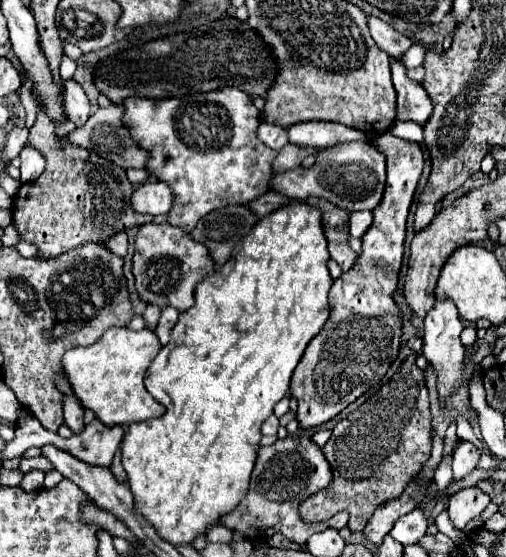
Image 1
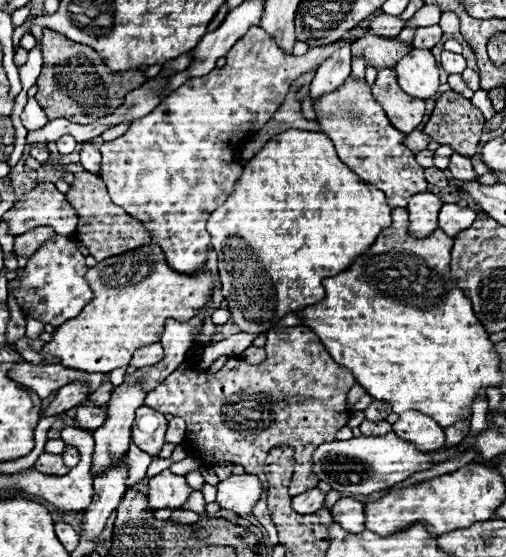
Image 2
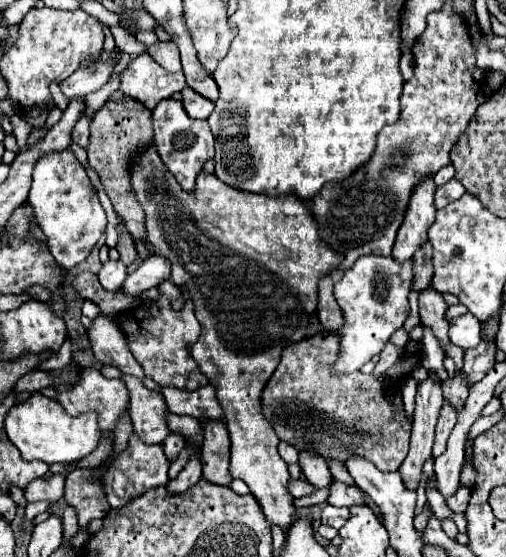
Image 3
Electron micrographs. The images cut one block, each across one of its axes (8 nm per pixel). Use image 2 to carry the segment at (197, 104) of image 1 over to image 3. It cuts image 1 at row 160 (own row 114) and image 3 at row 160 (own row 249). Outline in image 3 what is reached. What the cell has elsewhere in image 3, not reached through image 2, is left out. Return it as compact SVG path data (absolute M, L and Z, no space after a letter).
M162 100L154 112L154 148L158 150L166 170L178 180L178 184L186 190L192 192L196 184L196 176L202 172L202 166L206 160L214 158L214 136L210 132L210 126L206 120L194 120L186 114L184 106L180 100Z

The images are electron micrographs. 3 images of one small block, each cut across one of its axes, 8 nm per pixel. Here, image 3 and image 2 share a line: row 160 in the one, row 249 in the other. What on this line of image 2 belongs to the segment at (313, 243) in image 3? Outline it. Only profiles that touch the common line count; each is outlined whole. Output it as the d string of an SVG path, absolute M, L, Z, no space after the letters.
M146 244L128 250L124 254L112 256L108 260L102 260L86 272L86 280L94 292L94 300L88 306L84 306L84 310L74 320L66 320L66 324L56 328L54 340L42 348L42 354L58 356L62 360L60 364L68 368L84 370L84 372L102 372L102 374L108 374L120 366L128 366L134 350L146 344L160 342L160 334L164 332L164 324L168 318L176 322L186 322L194 318L196 312L204 308L206 302L214 296L214 290L220 284L220 280L208 268L202 268L198 274L192 276L174 272L168 266L166 256L158 244Z

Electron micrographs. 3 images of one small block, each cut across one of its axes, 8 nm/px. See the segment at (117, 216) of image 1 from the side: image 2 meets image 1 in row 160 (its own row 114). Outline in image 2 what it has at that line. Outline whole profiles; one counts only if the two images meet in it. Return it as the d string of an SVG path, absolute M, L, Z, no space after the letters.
M48 28L42 30L40 50L44 64L42 74L36 80L36 100L46 112L48 120L66 118L74 124L92 124L122 106L124 96L134 88L140 88L146 80L144 70L138 68L126 72L112 72L106 64L102 64L102 60L92 48L74 44L64 34Z

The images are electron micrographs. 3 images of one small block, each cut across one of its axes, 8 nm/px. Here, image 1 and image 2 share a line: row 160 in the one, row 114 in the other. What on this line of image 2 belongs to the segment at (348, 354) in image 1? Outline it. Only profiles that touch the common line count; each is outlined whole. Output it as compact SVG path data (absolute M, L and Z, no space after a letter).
M385 68L378 72L376 82L372 84L372 94L384 108L392 126L400 132L410 134L422 122L424 102L402 92L394 69Z

